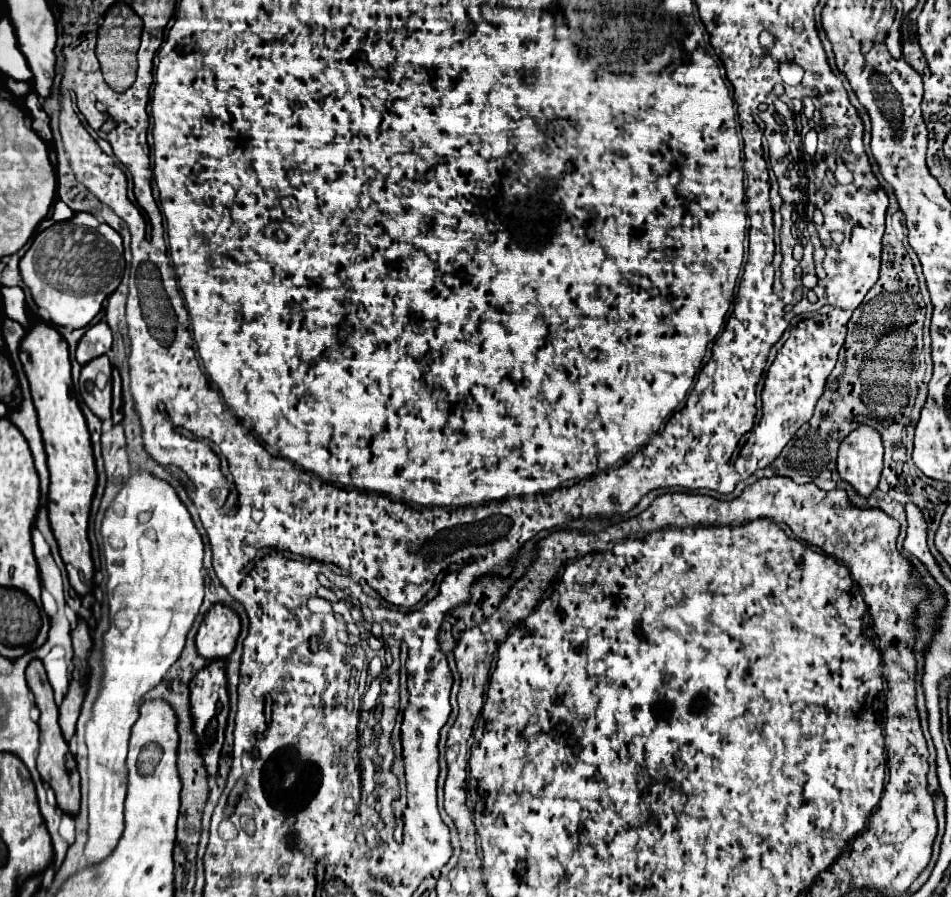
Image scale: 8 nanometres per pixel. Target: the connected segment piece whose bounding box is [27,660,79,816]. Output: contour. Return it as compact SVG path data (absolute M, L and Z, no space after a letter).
M33 660L27 668L27 682L29 682L29 688L35 696L35 704L41 712L41 718L39 718L39 728L41 728L41 748L39 748L39 754L37 754L37 770L43 778L43 782L47 782L53 792L55 792L55 798L57 798L57 806L69 814L69 816L77 816L79 814L79 778L77 778L77 772L73 768L73 760L67 758L69 754L69 748L67 748L67 742L63 740L63 734L61 734L61 728L59 728L59 708L55 704L55 698L53 698L53 690L51 690L51 684L47 682L47 674L45 674L45 668L39 660Z

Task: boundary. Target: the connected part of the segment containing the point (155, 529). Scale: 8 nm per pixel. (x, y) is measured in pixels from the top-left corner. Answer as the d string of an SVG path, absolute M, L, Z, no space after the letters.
M143 470L131 472L129 480L111 502L101 526L105 542L105 560L109 572L109 618L111 626L103 636L103 688L93 706L93 718L87 724L89 748L89 840L85 860L89 866L103 862L123 834L123 802L127 794L127 744L129 732L139 716L139 704L145 692L155 688L167 670L179 658L187 632L203 602L203 540L189 510L179 500L175 488L155 474Z

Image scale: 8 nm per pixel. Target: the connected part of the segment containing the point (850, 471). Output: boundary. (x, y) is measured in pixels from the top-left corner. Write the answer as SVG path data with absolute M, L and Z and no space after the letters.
M859 426L839 446L837 472L855 488L857 494L869 496L883 470L883 442L877 430Z

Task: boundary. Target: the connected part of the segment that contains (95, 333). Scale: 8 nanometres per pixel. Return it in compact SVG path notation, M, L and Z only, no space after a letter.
M101 320L99 324L91 326L85 336L81 338L79 346L77 346L77 362L83 366L89 360L107 354L111 348L111 330L109 326Z

